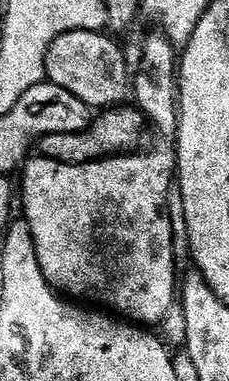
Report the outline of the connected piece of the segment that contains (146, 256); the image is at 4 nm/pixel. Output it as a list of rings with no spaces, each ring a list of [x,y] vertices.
[[[167,35],[152,36],[144,44],[144,57],[140,60],[140,73],[135,73],[134,84],[137,88],[152,88],[152,116],[150,112],[150,124],[156,127],[156,132],[164,141],[156,144],[152,152],[137,151],[135,154],[121,154],[103,160],[93,160],[91,164],[63,164],[54,162],[50,158],[37,155],[29,159],[23,165],[24,172],[24,192],[22,188],[22,200],[24,196],[23,219],[27,220],[32,237],[36,243],[36,253],[38,262],[42,266],[42,274],[48,279],[48,283],[53,288],[64,292],[80,292],[84,300],[97,300],[105,309],[111,310],[117,317],[131,322],[137,326],[160,326],[163,325],[165,318],[174,311],[175,300],[178,300],[178,288],[176,292],[176,260],[178,253],[172,245],[172,227],[170,226],[170,210],[168,209],[168,199],[174,191],[174,181],[178,176],[176,166],[176,128],[180,124],[180,110],[178,107],[178,52],[175,52],[173,41]]]

